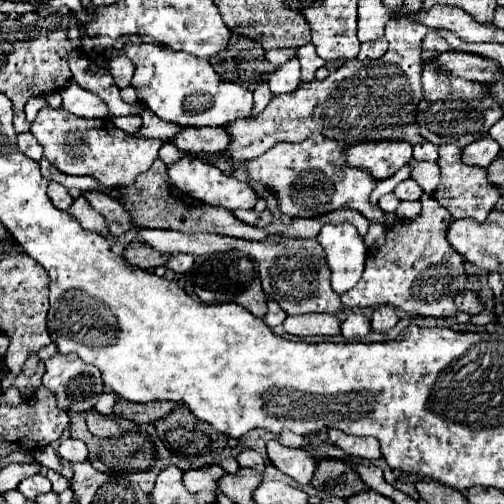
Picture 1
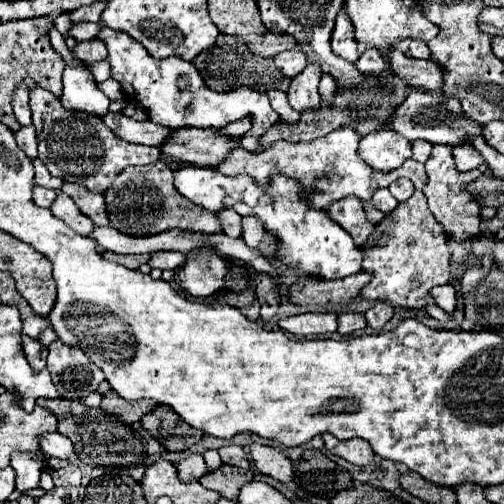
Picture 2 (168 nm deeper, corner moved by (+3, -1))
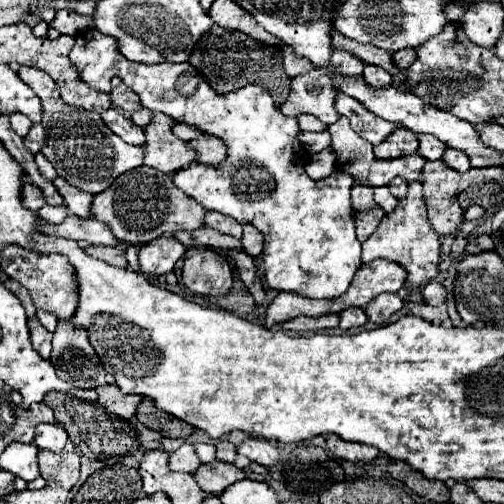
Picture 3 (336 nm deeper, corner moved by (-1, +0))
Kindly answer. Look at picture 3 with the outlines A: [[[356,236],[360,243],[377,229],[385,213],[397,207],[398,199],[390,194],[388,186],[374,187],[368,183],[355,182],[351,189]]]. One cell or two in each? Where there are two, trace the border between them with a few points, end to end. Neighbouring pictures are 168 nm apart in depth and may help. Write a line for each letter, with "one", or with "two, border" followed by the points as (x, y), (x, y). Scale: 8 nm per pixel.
A: two, border (374, 187), (373, 199), (386, 212)

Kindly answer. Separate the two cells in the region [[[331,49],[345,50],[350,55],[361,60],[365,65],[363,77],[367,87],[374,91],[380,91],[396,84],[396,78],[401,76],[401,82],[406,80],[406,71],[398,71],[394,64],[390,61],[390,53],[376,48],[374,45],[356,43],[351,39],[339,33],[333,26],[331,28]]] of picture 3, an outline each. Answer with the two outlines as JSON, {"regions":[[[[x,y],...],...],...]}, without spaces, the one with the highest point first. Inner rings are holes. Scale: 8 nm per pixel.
{"regions":[[[[333,26],[331,28],[331,49],[345,50],[350,55],[361,60],[363,64],[373,65],[374,67],[384,68],[390,72],[392,76],[401,76],[401,82],[406,80],[406,71],[398,71],[394,64],[390,61],[390,53],[382,51],[381,48],[376,48],[374,45],[356,43],[351,39],[346,39],[345,36],[339,33]]],[[[365,65],[363,77],[367,87],[374,91],[380,91],[382,88],[396,84],[395,76],[392,76],[384,68],[374,67],[373,65]]]]}

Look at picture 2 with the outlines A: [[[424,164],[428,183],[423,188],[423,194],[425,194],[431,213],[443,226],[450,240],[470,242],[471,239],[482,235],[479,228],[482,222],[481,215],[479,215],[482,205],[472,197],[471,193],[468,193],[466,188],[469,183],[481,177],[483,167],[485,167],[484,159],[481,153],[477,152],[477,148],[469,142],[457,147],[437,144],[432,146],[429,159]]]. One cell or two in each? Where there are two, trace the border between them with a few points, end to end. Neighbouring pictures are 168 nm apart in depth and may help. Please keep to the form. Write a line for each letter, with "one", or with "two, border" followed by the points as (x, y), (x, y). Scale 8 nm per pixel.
A: two, border (452, 147), (452, 159), (460, 170), (464, 171), (478, 167), (482, 169)

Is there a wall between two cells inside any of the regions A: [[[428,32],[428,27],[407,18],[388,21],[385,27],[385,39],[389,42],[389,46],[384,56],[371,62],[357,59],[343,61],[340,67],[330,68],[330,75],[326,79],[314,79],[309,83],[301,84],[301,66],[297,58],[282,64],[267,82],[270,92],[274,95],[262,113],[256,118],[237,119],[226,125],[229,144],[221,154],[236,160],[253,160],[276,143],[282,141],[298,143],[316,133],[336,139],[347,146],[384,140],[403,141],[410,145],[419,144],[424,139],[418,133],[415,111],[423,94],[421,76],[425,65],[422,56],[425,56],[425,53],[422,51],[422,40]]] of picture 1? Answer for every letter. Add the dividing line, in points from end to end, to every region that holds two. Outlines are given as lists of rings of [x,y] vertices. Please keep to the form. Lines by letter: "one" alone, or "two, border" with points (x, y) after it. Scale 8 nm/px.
A: two, border (301, 84), (290, 93), (273, 96)

